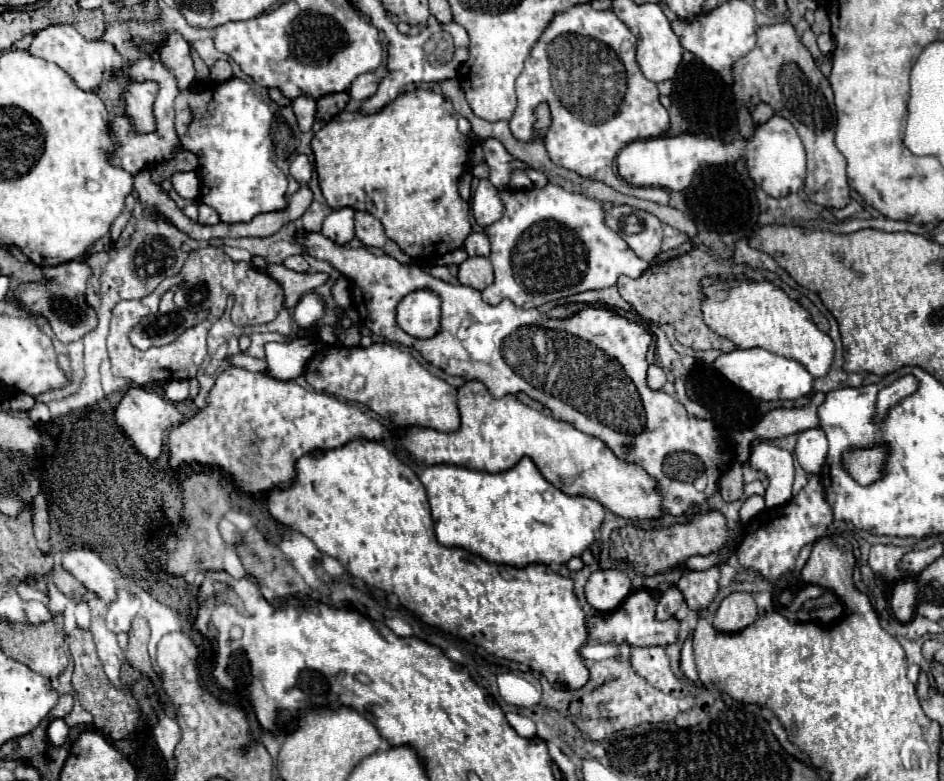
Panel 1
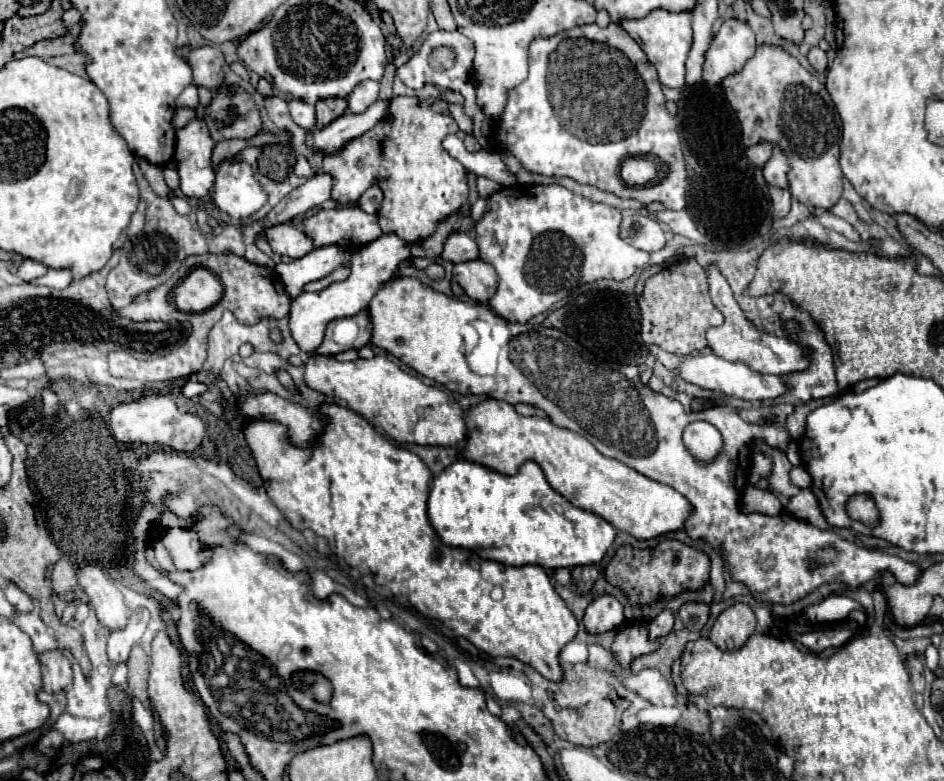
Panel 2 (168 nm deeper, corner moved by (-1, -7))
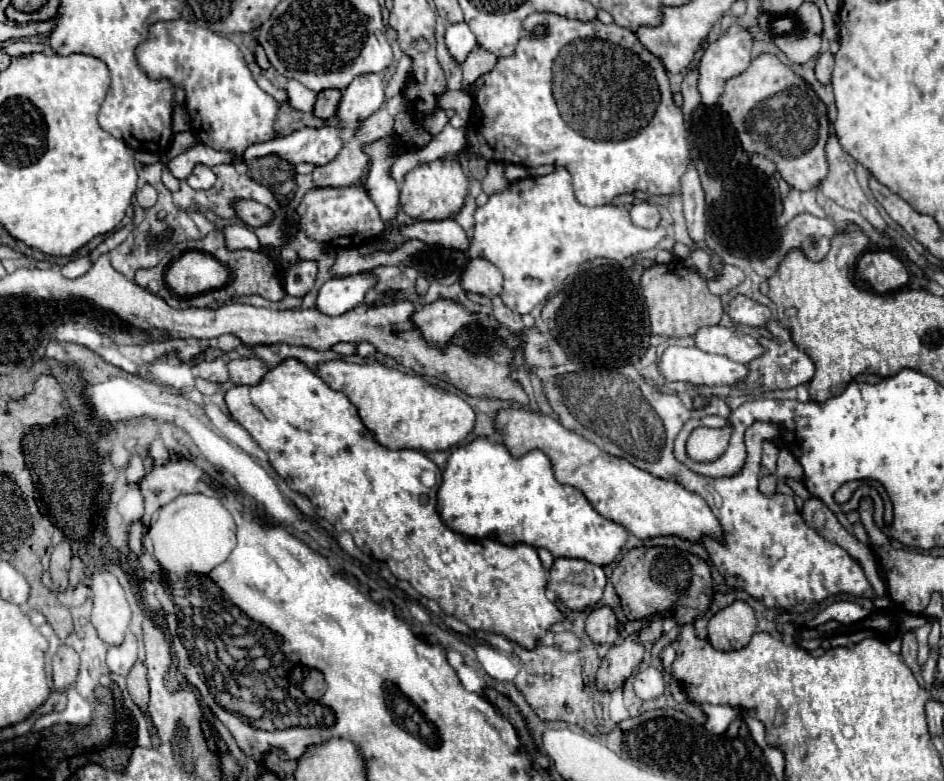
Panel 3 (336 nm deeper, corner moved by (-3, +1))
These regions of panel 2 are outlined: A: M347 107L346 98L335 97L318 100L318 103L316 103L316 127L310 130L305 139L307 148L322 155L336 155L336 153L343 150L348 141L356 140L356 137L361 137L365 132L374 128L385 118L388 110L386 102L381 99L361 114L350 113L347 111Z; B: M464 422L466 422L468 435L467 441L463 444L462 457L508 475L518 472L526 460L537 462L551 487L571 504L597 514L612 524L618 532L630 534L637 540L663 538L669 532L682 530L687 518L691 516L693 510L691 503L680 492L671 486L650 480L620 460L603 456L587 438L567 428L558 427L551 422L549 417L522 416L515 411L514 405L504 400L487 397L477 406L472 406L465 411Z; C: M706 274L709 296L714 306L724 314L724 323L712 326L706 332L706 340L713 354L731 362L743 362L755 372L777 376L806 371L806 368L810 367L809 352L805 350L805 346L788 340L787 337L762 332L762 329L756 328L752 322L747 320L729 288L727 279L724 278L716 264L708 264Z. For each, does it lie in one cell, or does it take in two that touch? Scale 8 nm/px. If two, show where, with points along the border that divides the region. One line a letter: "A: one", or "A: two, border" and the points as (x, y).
A: two, border (346, 111), (323, 127), (315, 127)
B: one
C: one

